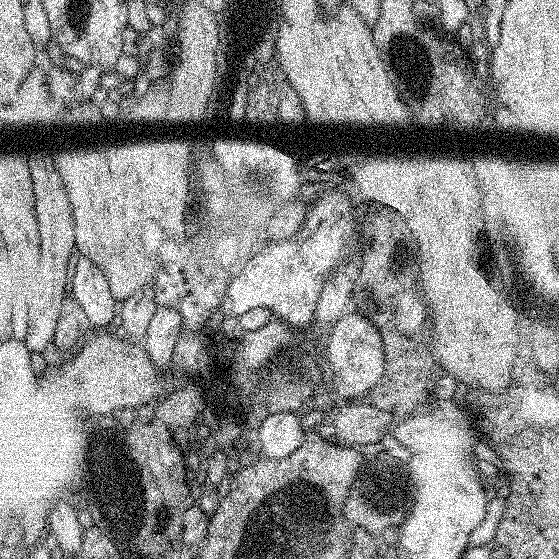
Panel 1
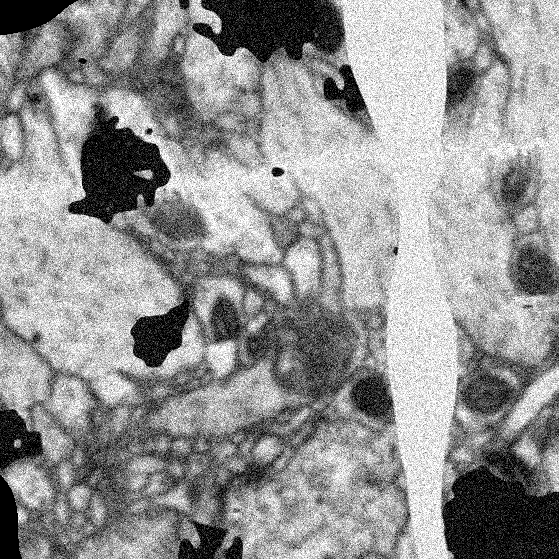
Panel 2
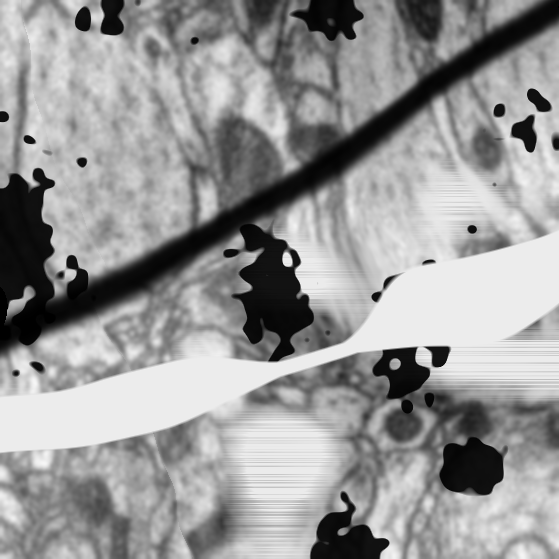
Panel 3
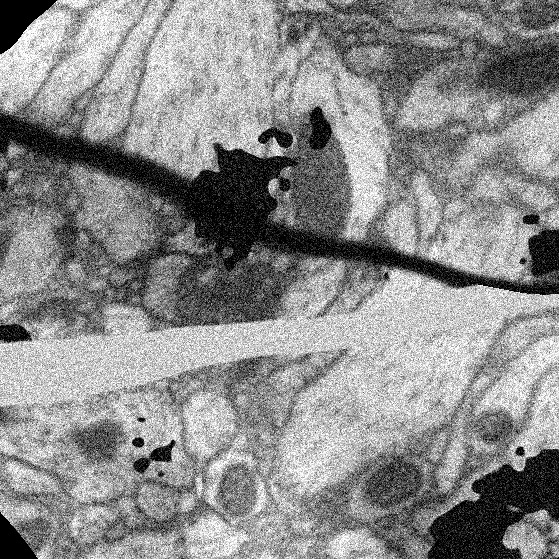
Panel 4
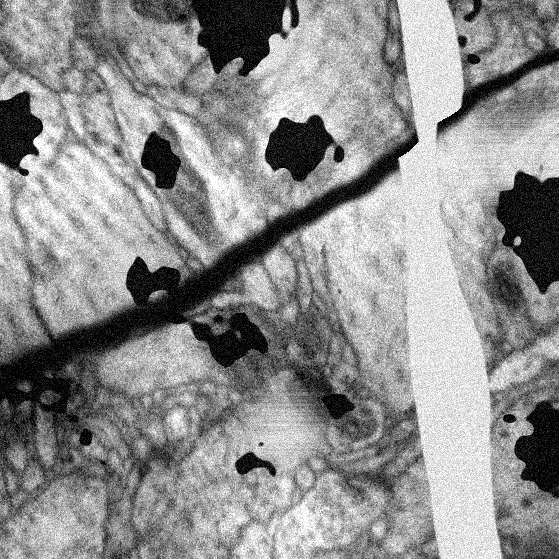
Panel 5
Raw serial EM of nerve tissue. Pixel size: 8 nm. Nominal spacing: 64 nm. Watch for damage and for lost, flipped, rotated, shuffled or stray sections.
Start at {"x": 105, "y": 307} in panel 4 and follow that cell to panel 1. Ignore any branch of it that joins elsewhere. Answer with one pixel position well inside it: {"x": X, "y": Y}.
{"x": 281, "y": 435}

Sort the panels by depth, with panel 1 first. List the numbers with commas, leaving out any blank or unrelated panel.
1, 3, 4, 2, 5

